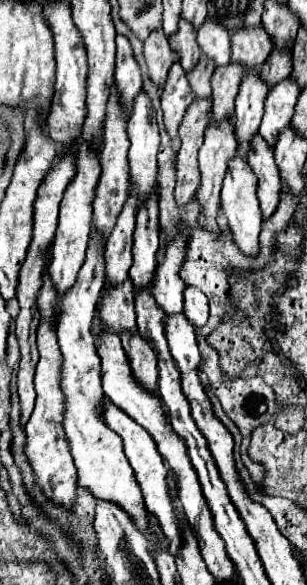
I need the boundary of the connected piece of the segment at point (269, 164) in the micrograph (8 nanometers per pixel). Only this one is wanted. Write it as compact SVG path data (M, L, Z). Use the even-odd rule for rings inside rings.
M257 133L255 139L251 139L247 159L249 159L249 165L253 167L253 173L259 179L257 197L261 203L263 219L269 219L273 215L273 211L277 209L279 189L281 189L279 169L273 159L273 147L267 147L267 141Z

